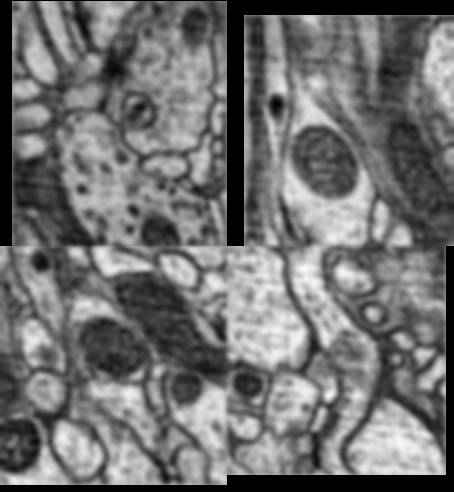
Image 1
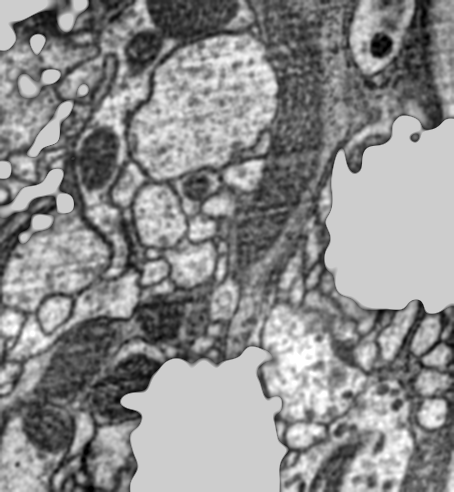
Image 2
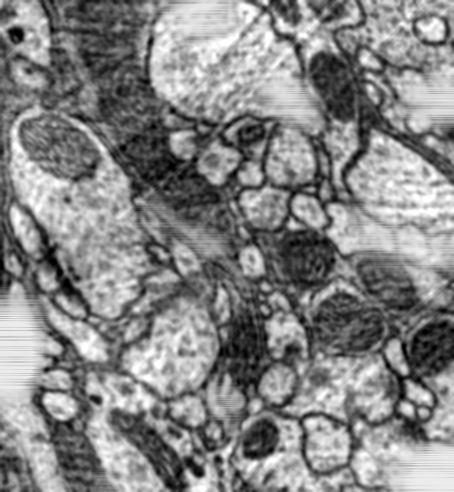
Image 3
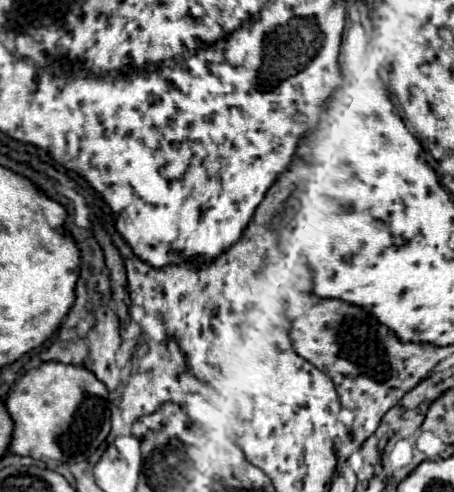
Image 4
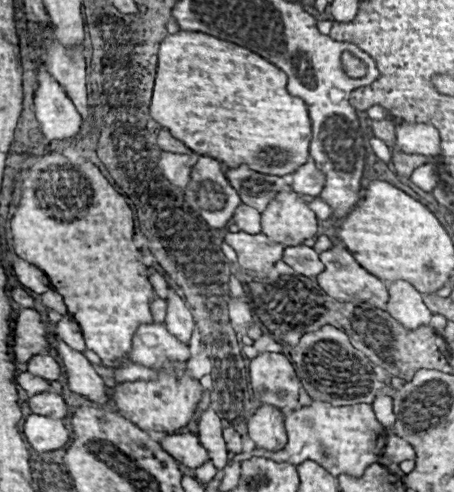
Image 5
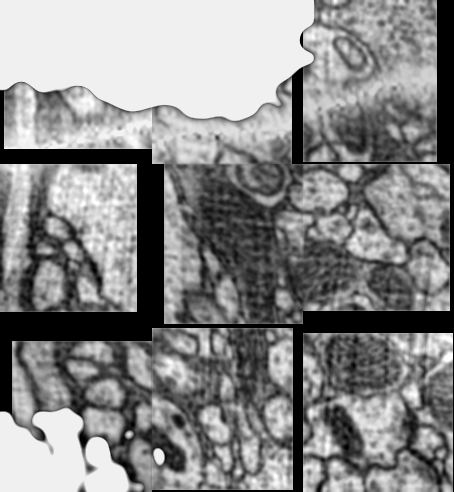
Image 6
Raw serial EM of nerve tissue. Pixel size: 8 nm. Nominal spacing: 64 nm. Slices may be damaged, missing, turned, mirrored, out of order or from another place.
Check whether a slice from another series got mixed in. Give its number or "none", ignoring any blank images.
4

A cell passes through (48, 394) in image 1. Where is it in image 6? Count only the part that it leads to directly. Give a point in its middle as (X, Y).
(279, 416)

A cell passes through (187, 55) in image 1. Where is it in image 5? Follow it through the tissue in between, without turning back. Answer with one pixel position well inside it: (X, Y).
(165, 405)

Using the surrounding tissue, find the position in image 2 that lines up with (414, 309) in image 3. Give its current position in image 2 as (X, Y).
(60, 388)

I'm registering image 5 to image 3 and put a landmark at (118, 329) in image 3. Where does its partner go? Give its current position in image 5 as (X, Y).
(105, 366)

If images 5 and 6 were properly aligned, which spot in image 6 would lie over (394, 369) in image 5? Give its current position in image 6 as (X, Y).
(419, 351)

